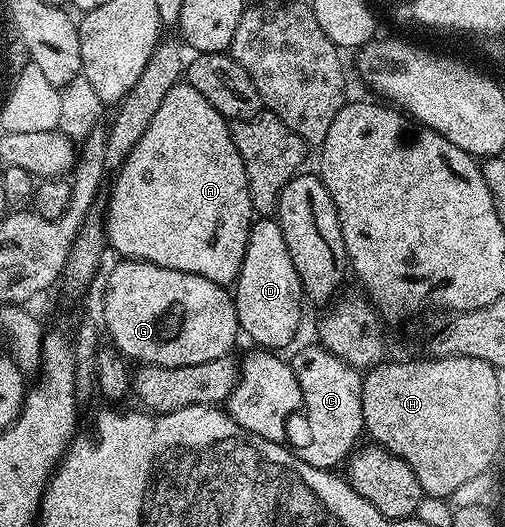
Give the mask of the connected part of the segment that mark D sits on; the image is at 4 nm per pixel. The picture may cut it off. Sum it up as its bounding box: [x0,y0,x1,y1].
[231,219,303,351]

